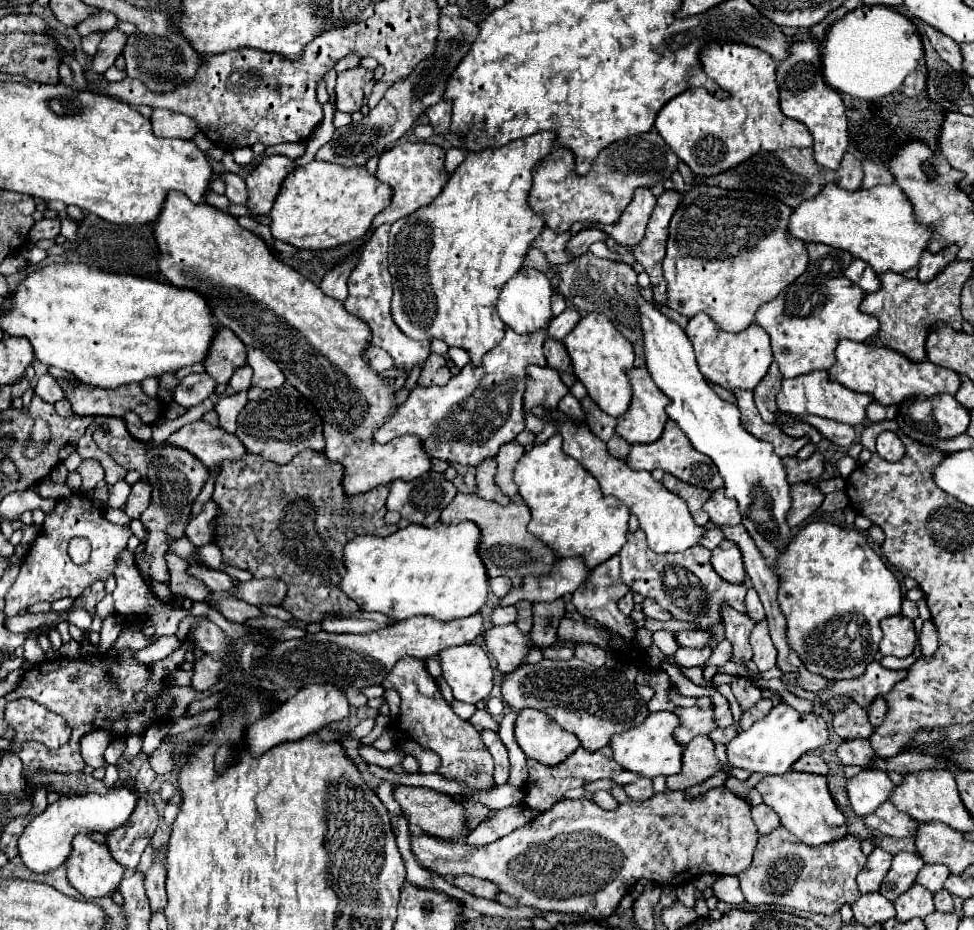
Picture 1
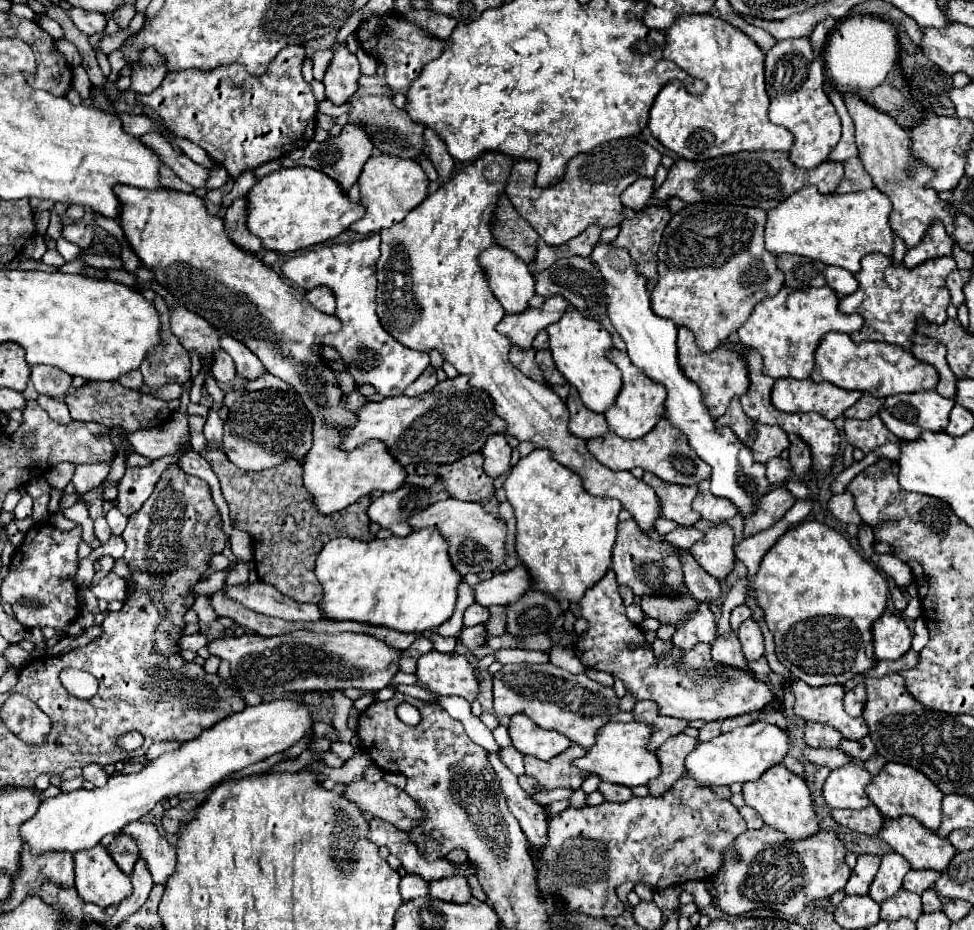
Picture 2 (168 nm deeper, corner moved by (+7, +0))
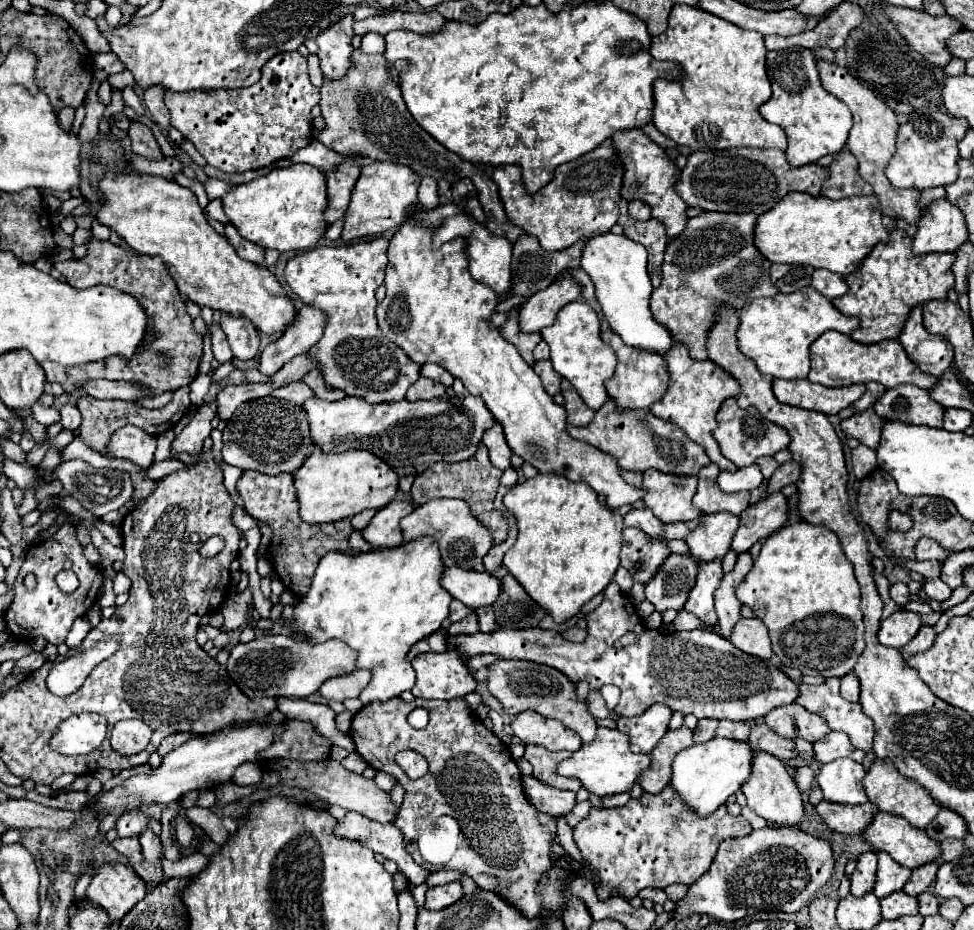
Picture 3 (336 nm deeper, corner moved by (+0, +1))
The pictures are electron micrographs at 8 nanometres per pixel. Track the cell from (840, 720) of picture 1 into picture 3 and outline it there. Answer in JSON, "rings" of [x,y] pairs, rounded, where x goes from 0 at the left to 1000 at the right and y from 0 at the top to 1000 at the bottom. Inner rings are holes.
{"rings":[[[851,729],[843,738],[822,735],[820,742],[822,742],[822,746],[818,751],[818,757],[822,757],[826,763],[831,763],[835,768],[841,768],[849,776],[849,781],[853,785],[868,787],[878,804],[884,804],[888,809],[894,806],[894,800],[896,800],[896,776],[886,768],[882,755],[870,755],[870,753],[863,751],[863,746],[861,746],[861,729]]]}

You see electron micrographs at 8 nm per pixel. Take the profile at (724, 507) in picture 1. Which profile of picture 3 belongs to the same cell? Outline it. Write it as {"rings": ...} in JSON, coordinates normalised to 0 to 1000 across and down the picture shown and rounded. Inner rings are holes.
{"rings":[[[732,497],[718,505],[718,510],[716,510],[718,523],[711,533],[711,544],[716,544],[724,553],[751,551],[751,553],[759,555],[769,544],[769,529],[765,529],[765,531],[742,529],[736,523],[736,510],[738,510],[738,501]]]}

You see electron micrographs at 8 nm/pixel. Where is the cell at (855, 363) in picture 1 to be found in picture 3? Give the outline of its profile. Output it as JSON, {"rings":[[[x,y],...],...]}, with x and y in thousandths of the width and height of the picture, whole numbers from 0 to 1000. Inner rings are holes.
{"rings":[[[845,357],[833,370],[831,383],[833,383],[833,400],[831,400],[829,406],[833,411],[853,415],[853,417],[898,409],[898,411],[905,411],[909,417],[919,417],[923,413],[939,413],[944,417],[956,419],[962,411],[962,406],[958,406],[952,400],[946,400],[941,396],[941,391],[937,391],[931,385],[923,366],[909,366],[909,368],[902,368],[902,370],[880,370],[870,359]]]}

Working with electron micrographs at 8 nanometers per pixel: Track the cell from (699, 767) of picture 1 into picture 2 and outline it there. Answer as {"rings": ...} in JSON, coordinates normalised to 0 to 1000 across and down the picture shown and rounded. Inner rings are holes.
{"rings":[[[698,788],[694,792],[688,792],[674,808],[676,818],[680,823],[680,833],[665,842],[669,857],[682,855],[692,844],[692,840],[696,840],[696,835],[702,835],[702,831],[704,831],[704,827],[702,827],[704,812],[708,812],[708,808],[713,808],[715,801],[717,801],[717,797],[713,792],[706,792],[706,790]]]}

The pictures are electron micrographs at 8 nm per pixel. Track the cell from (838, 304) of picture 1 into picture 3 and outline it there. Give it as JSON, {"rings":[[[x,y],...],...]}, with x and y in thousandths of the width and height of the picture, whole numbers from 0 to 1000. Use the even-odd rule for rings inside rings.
{"rings":[[[835,310],[812,316],[796,316],[792,320],[775,320],[759,335],[757,370],[759,376],[775,389],[781,402],[794,406],[829,406],[831,402],[831,372],[849,355],[874,359],[882,351],[882,342],[863,338],[853,323]]]}

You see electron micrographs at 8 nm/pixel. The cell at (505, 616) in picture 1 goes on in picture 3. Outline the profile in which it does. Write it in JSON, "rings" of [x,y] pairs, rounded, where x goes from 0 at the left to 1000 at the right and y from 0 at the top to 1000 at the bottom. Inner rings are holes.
{"rings":[[[463,647],[463,654],[461,654],[461,669],[469,669],[469,667],[473,667],[475,662],[479,662],[484,656],[479,654],[479,652],[475,652],[473,647]]]}

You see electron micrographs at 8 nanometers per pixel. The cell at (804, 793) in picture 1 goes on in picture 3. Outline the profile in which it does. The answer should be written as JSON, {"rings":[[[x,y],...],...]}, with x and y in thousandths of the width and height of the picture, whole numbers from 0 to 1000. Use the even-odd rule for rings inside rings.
{"rings":[[[773,809],[773,832],[761,845],[761,852],[767,858],[767,867],[790,884],[816,888],[824,882],[824,860],[816,839],[808,832],[804,819],[787,809]]]}

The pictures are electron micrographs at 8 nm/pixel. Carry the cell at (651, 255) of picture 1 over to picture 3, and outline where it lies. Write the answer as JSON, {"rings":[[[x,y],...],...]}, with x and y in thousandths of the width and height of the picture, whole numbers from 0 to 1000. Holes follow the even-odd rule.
{"rings":[[[638,215],[638,232],[636,232],[636,241],[640,243],[640,249],[644,256],[660,262],[666,271],[666,282],[664,282],[664,290],[666,290],[666,299],[670,303],[670,308],[675,310],[679,303],[679,282],[685,266],[684,246],[677,237],[664,237],[664,239],[656,239],[650,237],[644,228],[642,228],[642,215]]]}

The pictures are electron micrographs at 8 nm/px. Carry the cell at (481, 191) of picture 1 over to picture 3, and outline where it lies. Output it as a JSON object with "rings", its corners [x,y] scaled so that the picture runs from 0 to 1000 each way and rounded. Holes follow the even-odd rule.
{"rings":[[[475,217],[473,222],[467,219],[457,219],[449,222],[447,226],[434,228],[432,230],[432,243],[430,241],[420,241],[414,239],[412,245],[406,249],[399,262],[399,284],[397,284],[397,297],[395,297],[395,308],[397,308],[397,318],[393,325],[387,327],[387,346],[391,357],[403,366],[418,383],[420,387],[428,391],[445,389],[455,394],[459,400],[463,400],[467,406],[475,411],[475,415],[486,424],[494,426],[498,437],[504,441],[506,449],[514,454],[518,473],[527,488],[535,490],[539,497],[549,501],[553,508],[568,508],[576,510],[584,516],[594,516],[605,520],[613,531],[623,533],[623,544],[633,546],[640,542],[650,542],[662,533],[662,527],[646,523],[638,510],[636,510],[636,499],[621,486],[609,482],[603,475],[588,473],[582,462],[580,462],[580,439],[570,434],[564,424],[560,424],[555,409],[547,400],[543,391],[535,385],[531,374],[521,368],[512,353],[502,348],[504,338],[508,335],[510,329],[510,316],[502,312],[502,308],[496,308],[488,303],[479,290],[479,273],[477,273],[477,260],[469,256],[467,260],[459,260],[453,267],[445,269],[443,267],[443,254],[445,254],[445,243],[449,245],[449,239],[455,234],[461,234],[465,230],[477,228]]]}

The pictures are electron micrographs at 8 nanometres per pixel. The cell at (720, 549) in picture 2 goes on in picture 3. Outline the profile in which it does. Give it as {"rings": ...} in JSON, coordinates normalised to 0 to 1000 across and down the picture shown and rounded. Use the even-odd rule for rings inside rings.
{"rings":[[[722,553],[714,570],[703,576],[703,585],[711,600],[720,604],[730,604],[744,598],[751,589],[751,578],[757,572],[759,557],[753,553]]]}

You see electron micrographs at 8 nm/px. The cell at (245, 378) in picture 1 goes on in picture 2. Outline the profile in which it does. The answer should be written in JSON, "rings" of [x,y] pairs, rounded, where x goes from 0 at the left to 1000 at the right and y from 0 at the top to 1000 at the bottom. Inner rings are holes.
{"rings":[[[224,377],[224,382],[220,384],[218,401],[220,401],[222,410],[226,410],[226,412],[238,412],[240,410],[242,395],[240,395],[240,388],[236,386],[236,382],[232,377]]]}

